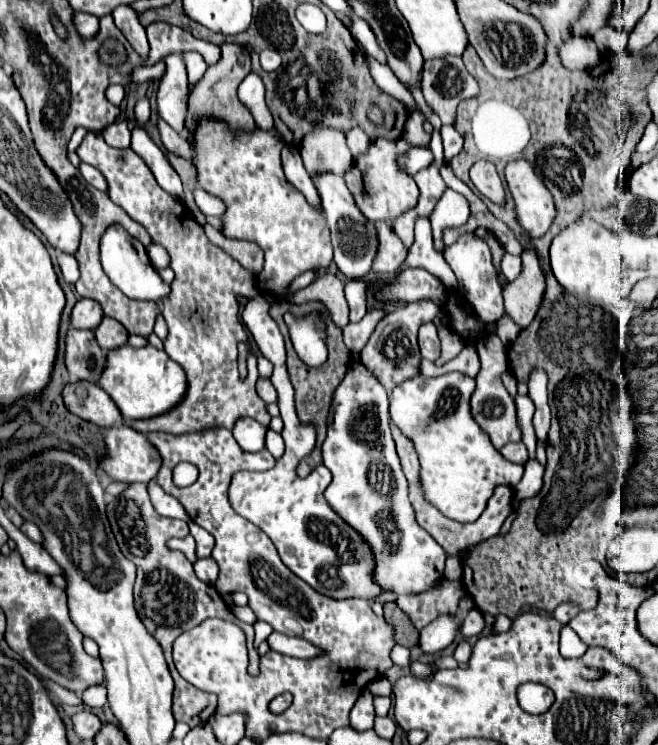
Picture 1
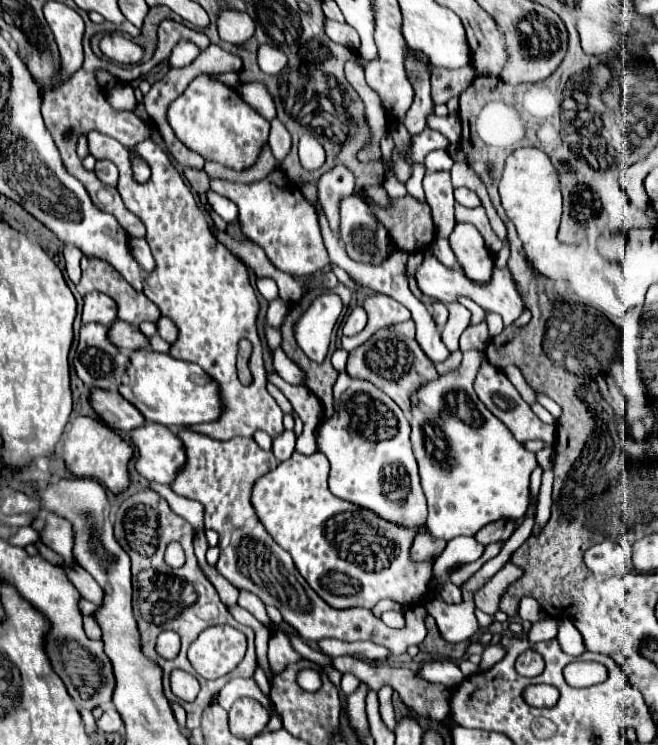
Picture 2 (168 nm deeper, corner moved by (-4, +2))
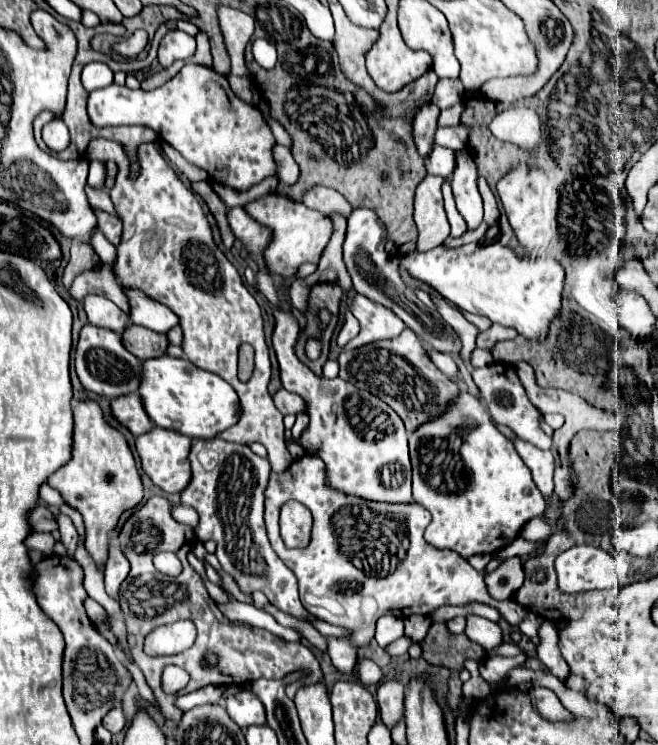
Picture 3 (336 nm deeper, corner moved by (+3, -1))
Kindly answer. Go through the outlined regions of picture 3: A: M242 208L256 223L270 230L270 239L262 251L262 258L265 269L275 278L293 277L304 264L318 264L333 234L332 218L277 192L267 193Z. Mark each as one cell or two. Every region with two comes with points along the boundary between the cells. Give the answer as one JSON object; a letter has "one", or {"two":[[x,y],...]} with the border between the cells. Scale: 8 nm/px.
{"A":"one"}

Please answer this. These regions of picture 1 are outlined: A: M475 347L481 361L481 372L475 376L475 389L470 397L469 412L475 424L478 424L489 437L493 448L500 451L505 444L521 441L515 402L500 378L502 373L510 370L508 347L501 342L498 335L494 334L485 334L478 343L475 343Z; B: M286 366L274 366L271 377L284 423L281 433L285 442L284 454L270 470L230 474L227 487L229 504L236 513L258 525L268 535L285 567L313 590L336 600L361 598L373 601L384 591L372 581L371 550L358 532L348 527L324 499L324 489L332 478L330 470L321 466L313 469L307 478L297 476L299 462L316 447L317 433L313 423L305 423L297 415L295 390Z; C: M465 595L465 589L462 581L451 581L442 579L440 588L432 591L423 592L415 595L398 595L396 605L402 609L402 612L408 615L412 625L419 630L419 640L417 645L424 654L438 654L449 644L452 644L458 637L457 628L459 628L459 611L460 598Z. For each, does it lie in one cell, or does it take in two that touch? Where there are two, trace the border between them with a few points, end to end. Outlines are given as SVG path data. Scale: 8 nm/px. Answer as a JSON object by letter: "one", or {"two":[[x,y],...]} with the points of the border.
{"A":"one","B":"one","C":{"two":[[456,617],[441,616],[425,625],[419,631]]}}

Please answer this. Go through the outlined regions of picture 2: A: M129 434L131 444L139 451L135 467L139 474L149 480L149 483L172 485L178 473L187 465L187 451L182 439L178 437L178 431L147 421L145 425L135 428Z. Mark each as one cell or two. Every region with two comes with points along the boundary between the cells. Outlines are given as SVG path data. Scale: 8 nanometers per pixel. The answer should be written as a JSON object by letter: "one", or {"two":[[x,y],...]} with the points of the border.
{"A":"one"}

